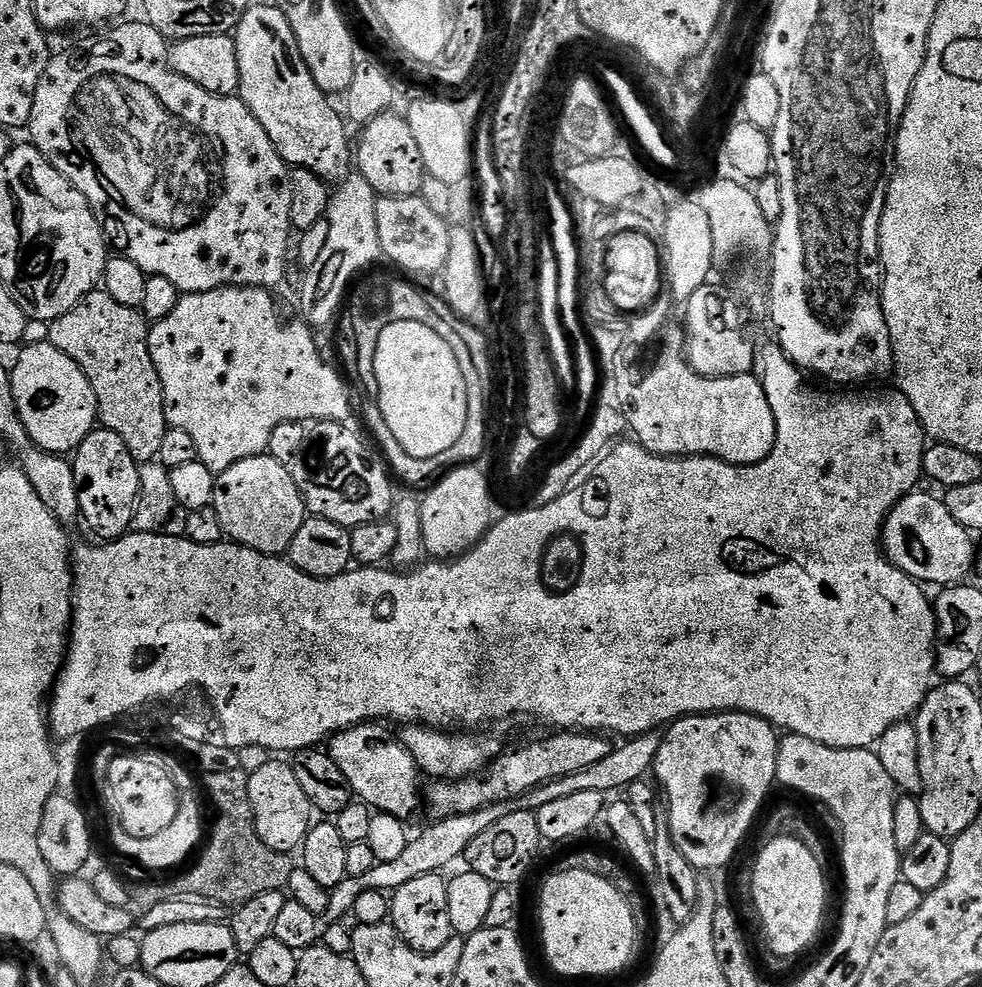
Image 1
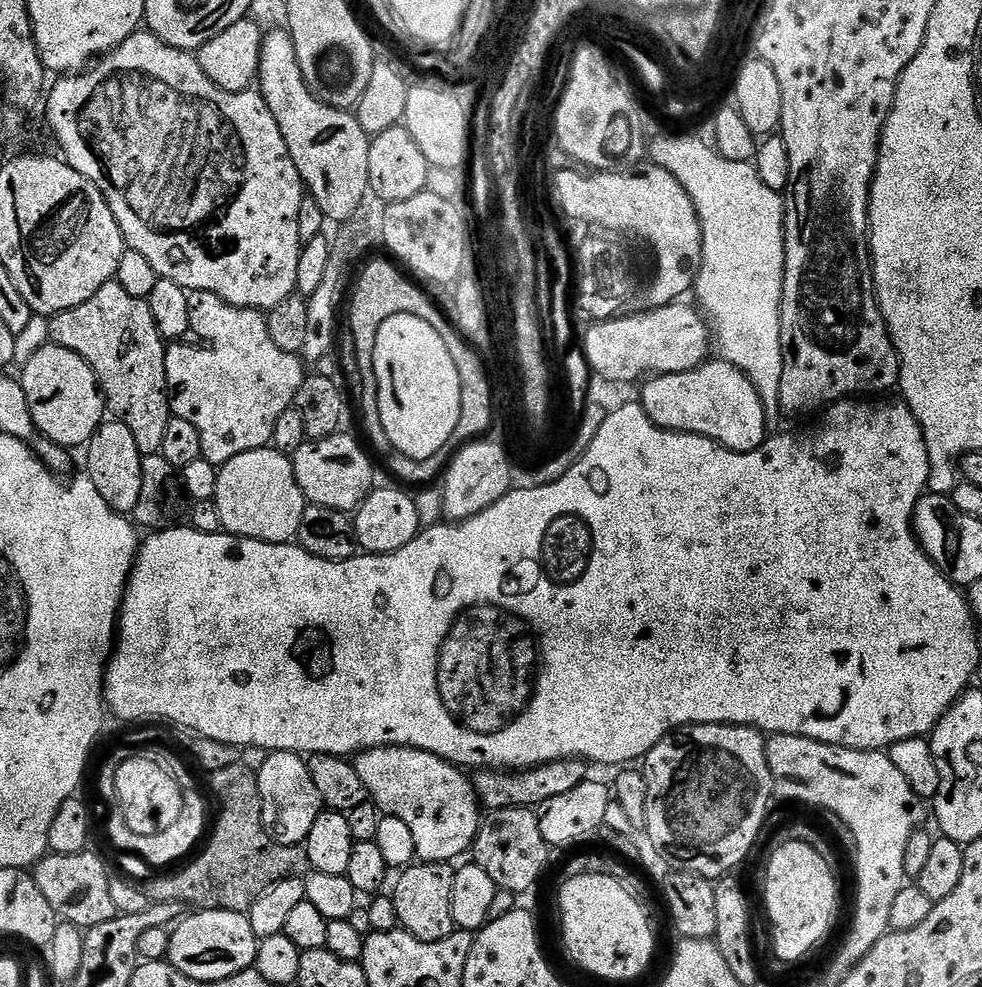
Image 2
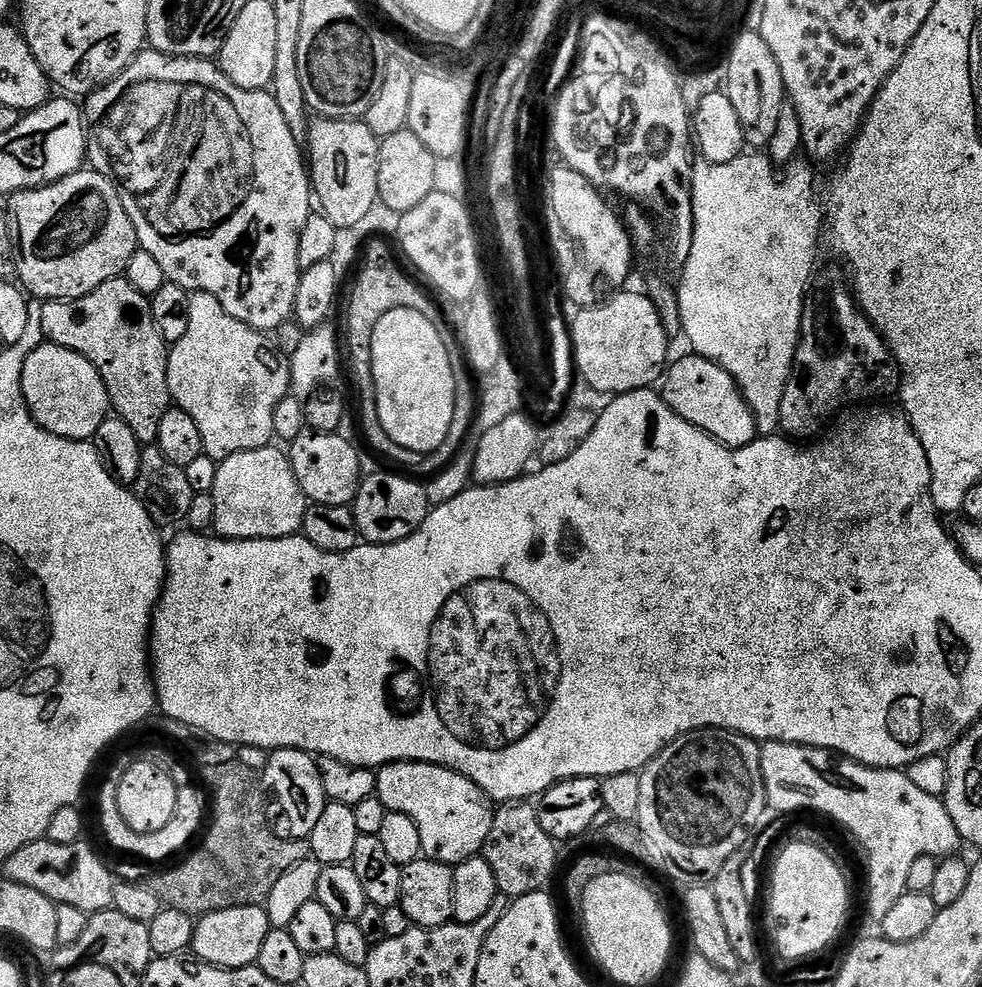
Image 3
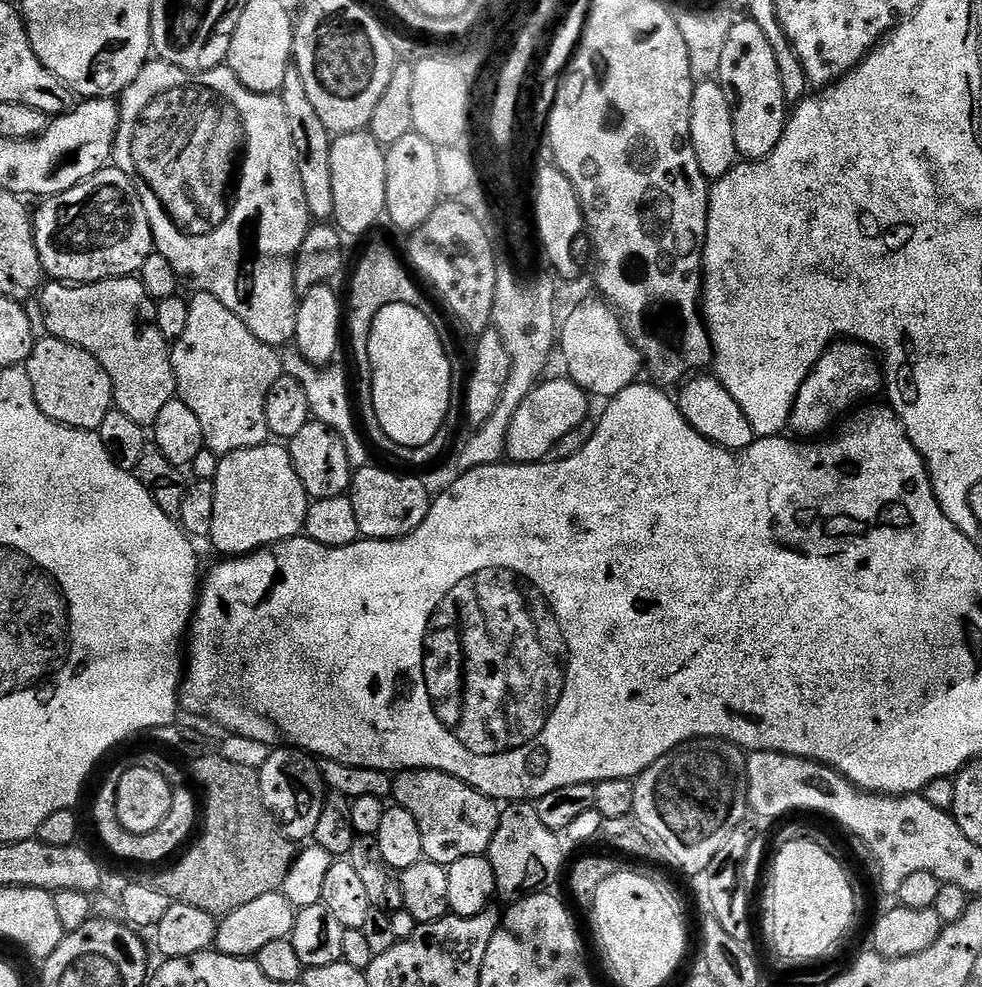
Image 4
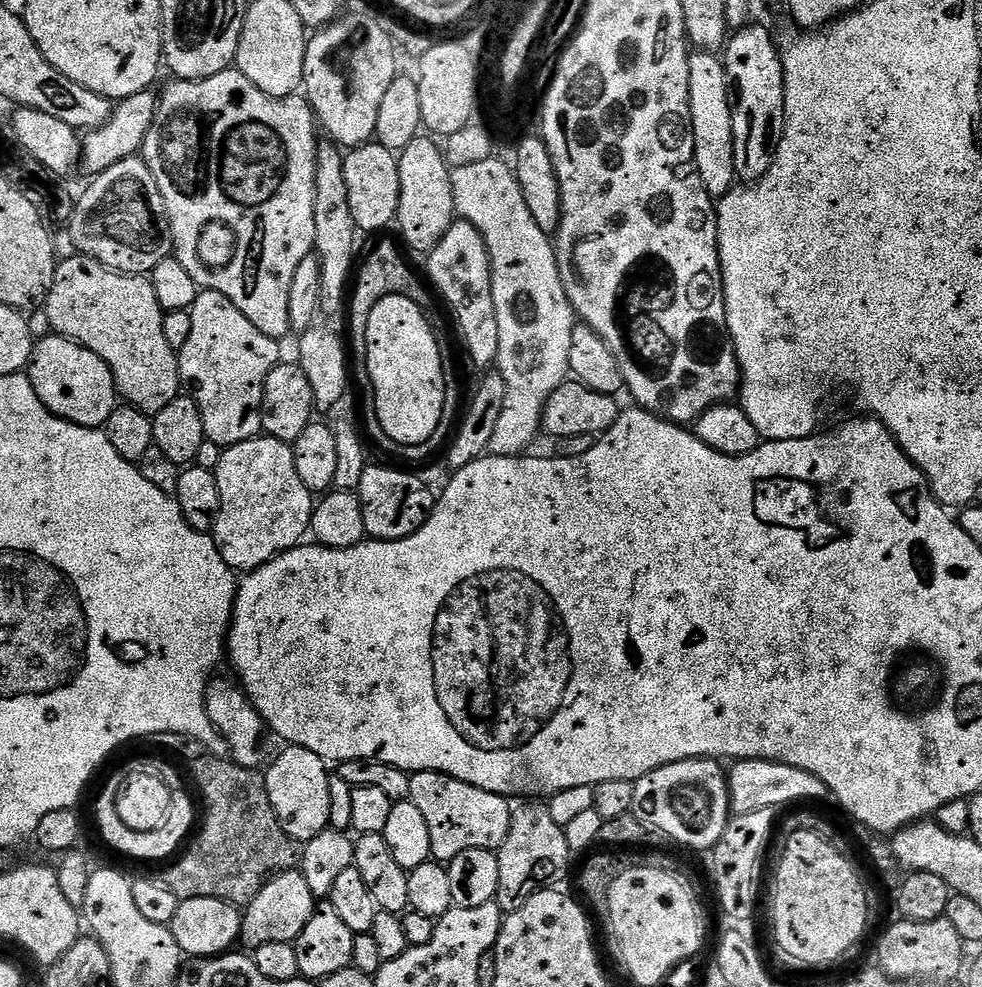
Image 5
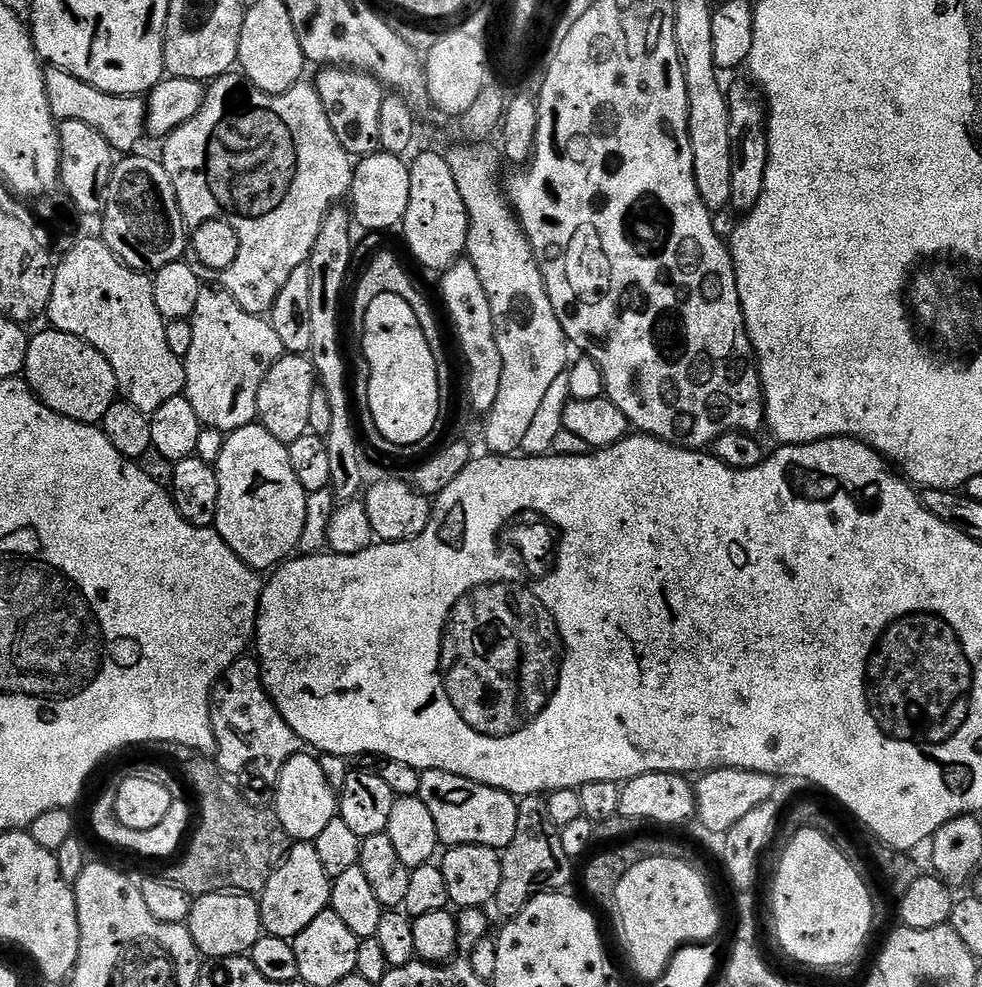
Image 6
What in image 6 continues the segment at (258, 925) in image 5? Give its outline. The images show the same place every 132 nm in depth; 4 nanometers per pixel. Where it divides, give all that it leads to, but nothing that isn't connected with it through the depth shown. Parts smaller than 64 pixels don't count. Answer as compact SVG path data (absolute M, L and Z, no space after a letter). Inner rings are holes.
M296 842L288 849L284 861L270 874L263 892L259 893L260 926L267 935L293 941L318 914L329 911L332 903L333 877L326 874L318 859L315 843Z

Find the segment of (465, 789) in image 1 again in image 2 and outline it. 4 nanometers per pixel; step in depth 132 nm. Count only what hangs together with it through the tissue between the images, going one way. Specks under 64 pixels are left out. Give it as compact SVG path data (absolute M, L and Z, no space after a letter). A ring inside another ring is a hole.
M565 758L519 770L480 770L471 777L470 781L475 789L476 799L485 809L531 808L535 810L542 802L550 802L550 798L559 798L561 794L574 790L574 786L578 786L583 780L589 779L588 771L590 768L585 761L579 758Z

